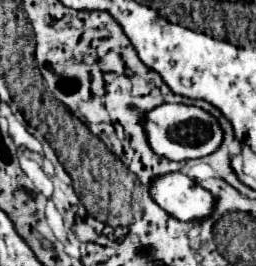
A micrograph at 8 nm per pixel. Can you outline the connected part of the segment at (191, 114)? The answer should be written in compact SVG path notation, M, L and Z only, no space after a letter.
M163 104L145 116L145 132L153 152L169 160L185 162L191 158L203 158L213 154L223 142L223 128L209 112L197 106L185 104Z

